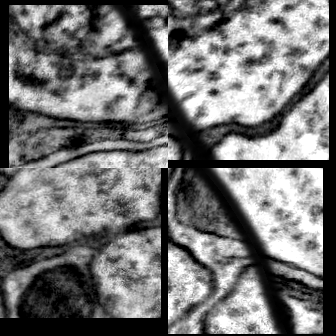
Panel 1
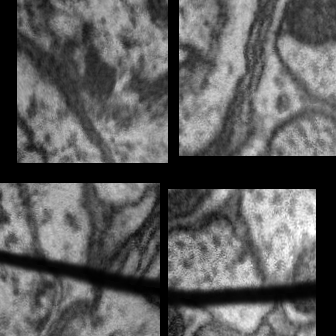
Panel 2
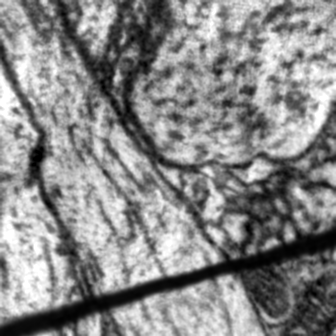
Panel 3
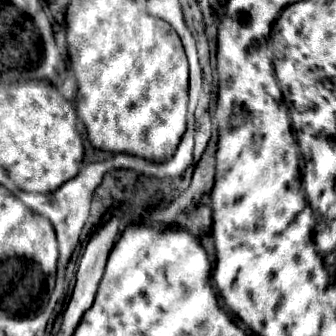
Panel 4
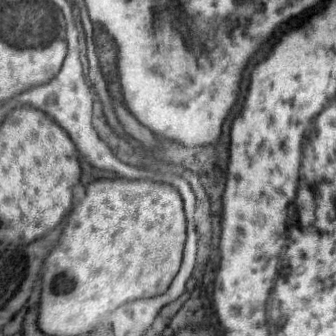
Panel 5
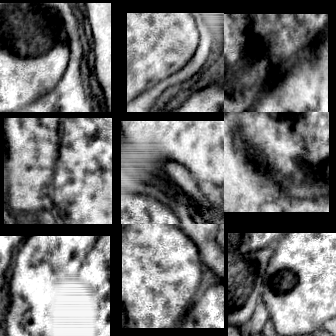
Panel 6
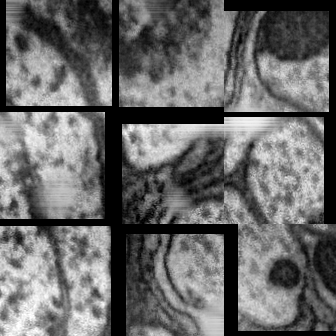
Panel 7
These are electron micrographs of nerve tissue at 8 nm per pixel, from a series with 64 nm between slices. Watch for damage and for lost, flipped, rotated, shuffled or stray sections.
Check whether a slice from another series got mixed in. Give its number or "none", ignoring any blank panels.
3

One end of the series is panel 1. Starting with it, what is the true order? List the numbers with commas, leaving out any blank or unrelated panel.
1, 4, 5, 7, 6, 2

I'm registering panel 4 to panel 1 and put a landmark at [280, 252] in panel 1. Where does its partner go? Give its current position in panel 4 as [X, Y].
[92, 313]

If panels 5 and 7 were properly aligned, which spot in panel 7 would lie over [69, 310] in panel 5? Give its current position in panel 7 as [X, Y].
[274, 302]

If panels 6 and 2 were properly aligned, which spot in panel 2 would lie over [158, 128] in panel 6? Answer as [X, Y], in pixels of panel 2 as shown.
[187, 114]

